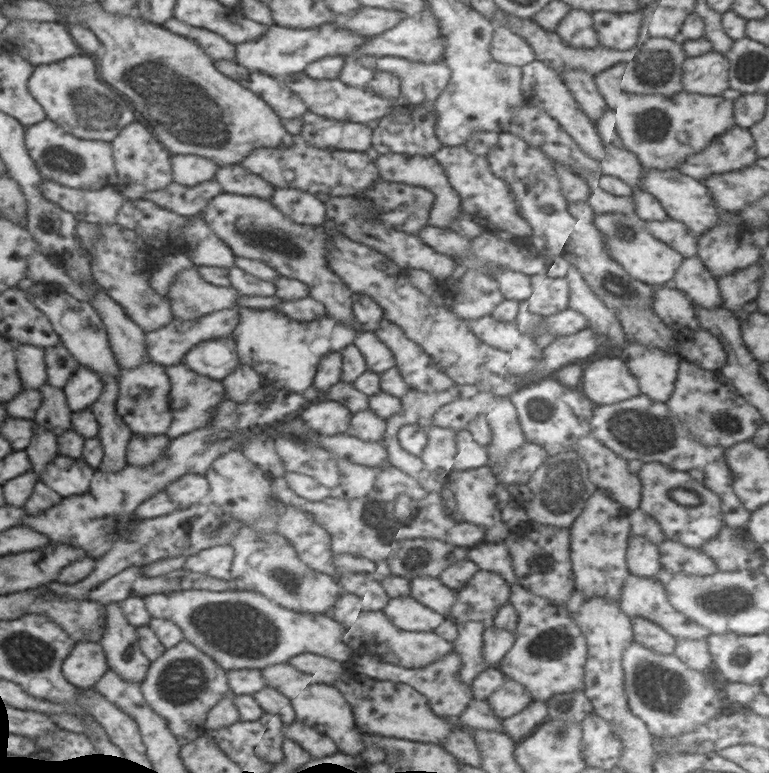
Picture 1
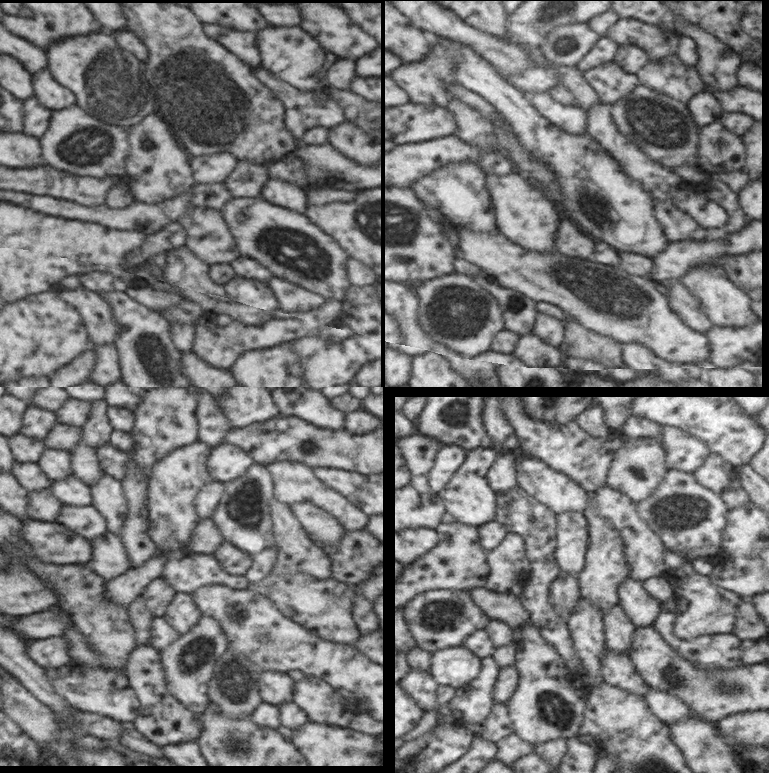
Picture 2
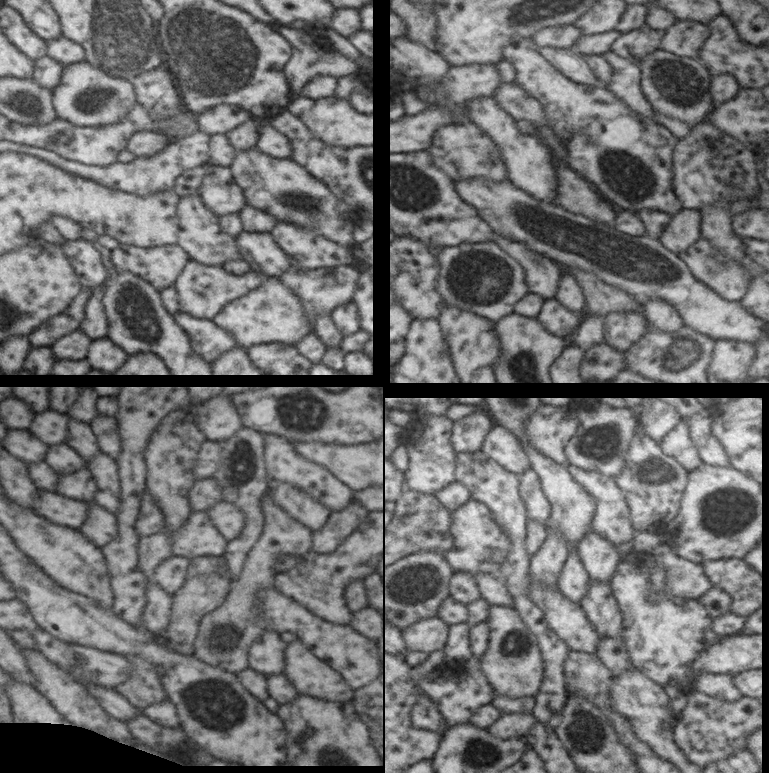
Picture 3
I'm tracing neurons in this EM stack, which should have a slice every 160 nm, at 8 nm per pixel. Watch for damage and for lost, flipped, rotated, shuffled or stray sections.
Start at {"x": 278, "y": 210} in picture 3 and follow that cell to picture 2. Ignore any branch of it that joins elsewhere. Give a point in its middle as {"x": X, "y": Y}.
{"x": 260, "y": 229}

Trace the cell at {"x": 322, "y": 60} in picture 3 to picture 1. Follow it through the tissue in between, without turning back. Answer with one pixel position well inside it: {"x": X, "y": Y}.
{"x": 273, "y": 90}

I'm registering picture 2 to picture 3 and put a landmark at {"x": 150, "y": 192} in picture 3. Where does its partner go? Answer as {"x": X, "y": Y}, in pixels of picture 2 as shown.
{"x": 146, "y": 238}

